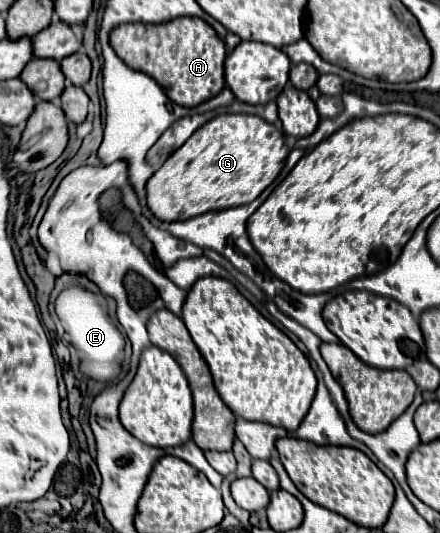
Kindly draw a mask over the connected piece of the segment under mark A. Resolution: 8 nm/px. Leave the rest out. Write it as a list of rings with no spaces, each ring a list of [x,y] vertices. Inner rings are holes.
[[[174,18],[164,24],[120,24],[110,32],[110,46],[126,66],[154,78],[178,106],[194,108],[224,88],[224,42],[200,18]]]

